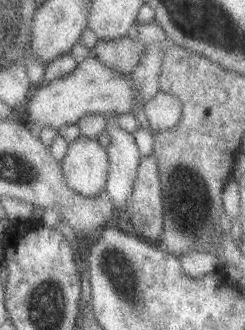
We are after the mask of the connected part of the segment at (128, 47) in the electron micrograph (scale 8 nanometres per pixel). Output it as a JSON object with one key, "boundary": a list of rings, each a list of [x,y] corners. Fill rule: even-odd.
{"boundary":[[[127,35],[113,40],[97,40],[92,48],[95,58],[107,68],[112,68],[119,74],[130,76],[139,62],[144,45],[133,41]]]}

